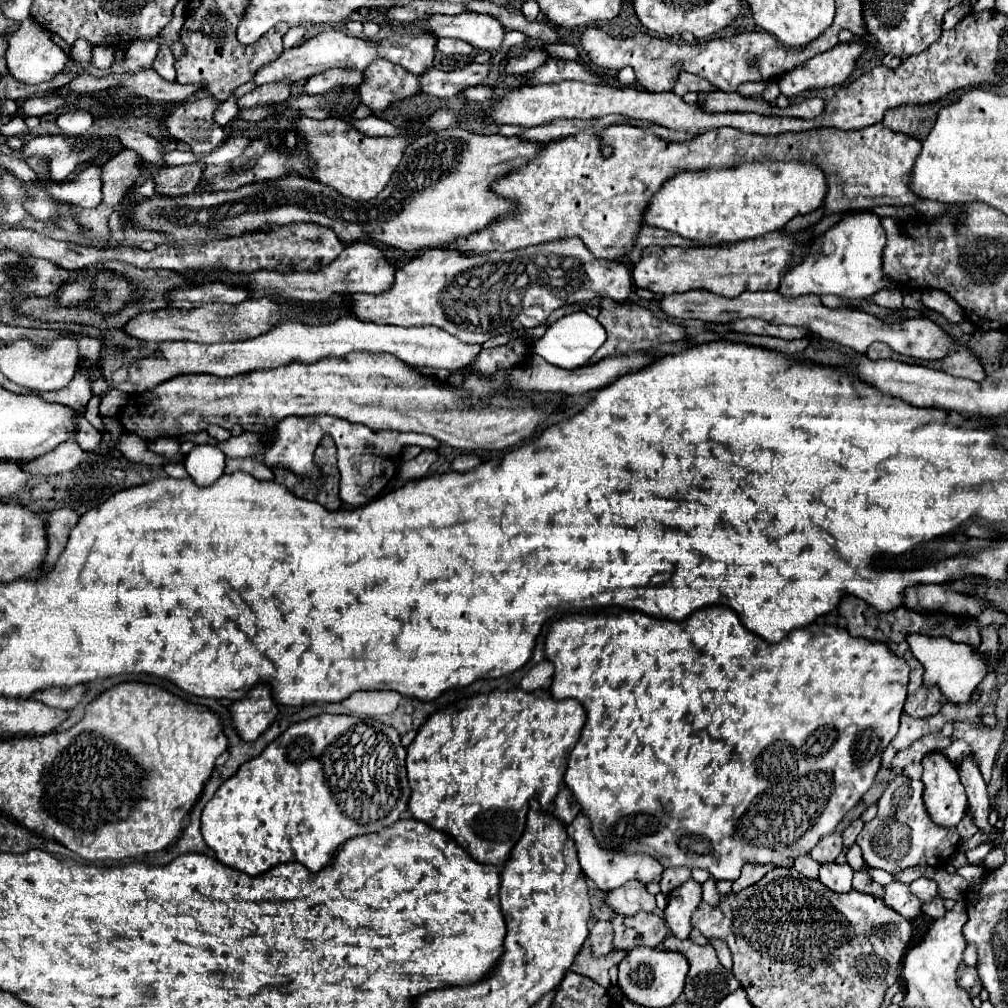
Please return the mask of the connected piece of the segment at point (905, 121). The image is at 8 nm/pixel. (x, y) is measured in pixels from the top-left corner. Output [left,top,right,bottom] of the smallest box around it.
[883,93,959,141]

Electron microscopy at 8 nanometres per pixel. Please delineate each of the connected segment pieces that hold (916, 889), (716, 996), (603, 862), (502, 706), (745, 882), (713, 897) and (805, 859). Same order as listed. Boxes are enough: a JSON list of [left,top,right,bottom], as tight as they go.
[[909,879,937,903],[663,937,739,1005],[567,815,663,891],[407,689,585,865],[733,863,773,893],[701,879,721,907],[793,855,819,879]]

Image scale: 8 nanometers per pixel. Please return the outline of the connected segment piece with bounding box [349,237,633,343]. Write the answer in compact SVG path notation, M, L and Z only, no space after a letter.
M579 237L557 239L549 243L531 245L517 251L489 251L465 255L457 249L433 249L411 259L397 269L395 285L383 295L351 295L353 315L361 321L373 321L383 325L425 327L435 325L451 335L457 335L465 343L485 343L515 329L531 329L543 325L551 311L563 305L583 305L595 297L611 297L625 303L633 293L633 281L629 269L619 261L595 259Z

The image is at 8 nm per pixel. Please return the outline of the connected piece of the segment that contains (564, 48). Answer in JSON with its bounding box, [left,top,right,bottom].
[544,44,578,61]

